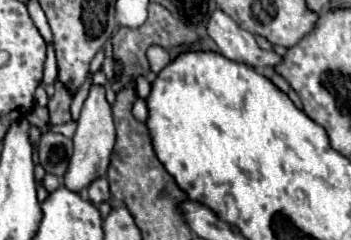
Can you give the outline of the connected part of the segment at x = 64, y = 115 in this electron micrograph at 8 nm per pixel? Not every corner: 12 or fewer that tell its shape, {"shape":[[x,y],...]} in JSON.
{"shape":[[56,83],[50,97],[50,123],[64,125],[70,121],[72,95]]}

